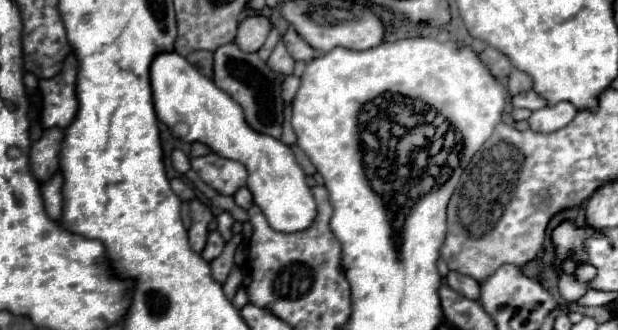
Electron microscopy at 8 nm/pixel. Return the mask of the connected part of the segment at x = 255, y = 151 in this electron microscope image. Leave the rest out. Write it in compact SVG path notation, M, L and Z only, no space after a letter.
M163 50L153 58L151 88L157 118L167 124L179 140L203 142L215 150L215 154L237 160L247 168L247 188L251 190L255 204L261 208L273 230L293 234L303 232L313 224L317 216L315 198L305 182L301 166L293 156L293 150L281 140L255 134L255 130L243 122L241 106L225 90L215 86L213 80L203 76L175 50Z

